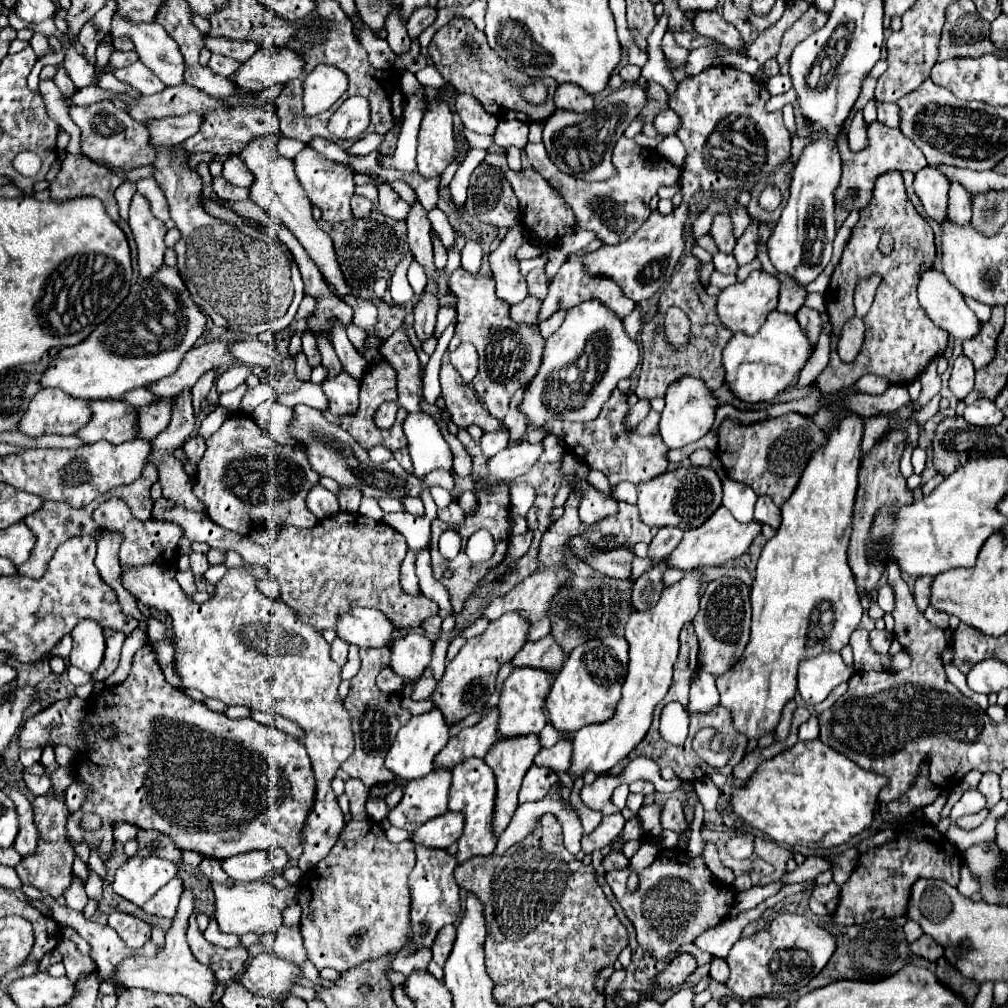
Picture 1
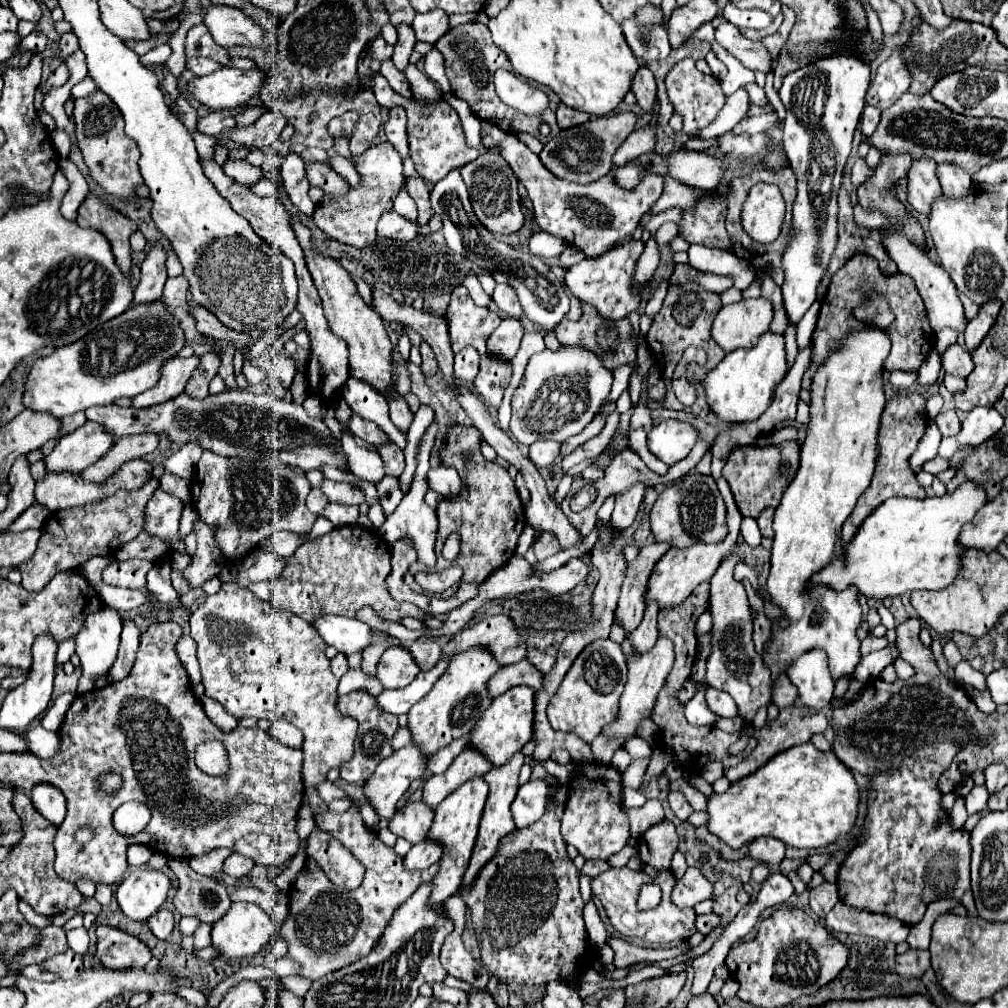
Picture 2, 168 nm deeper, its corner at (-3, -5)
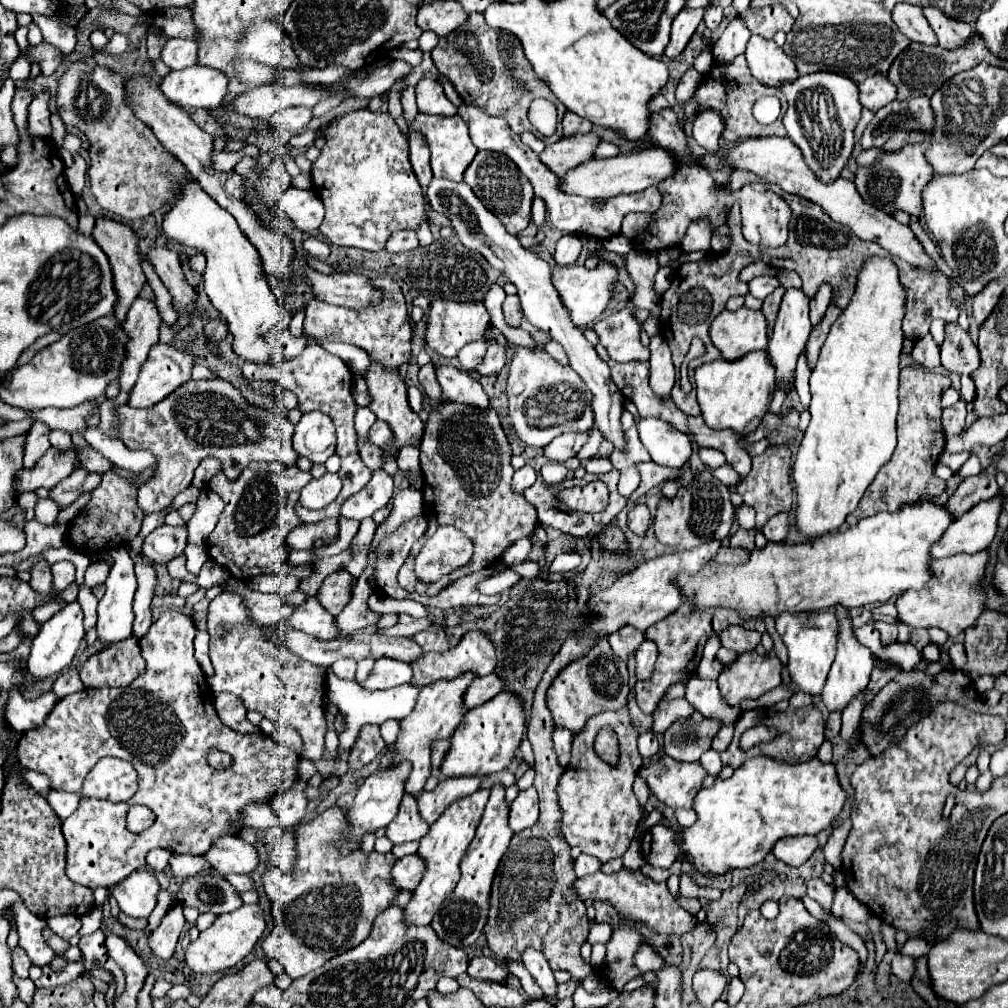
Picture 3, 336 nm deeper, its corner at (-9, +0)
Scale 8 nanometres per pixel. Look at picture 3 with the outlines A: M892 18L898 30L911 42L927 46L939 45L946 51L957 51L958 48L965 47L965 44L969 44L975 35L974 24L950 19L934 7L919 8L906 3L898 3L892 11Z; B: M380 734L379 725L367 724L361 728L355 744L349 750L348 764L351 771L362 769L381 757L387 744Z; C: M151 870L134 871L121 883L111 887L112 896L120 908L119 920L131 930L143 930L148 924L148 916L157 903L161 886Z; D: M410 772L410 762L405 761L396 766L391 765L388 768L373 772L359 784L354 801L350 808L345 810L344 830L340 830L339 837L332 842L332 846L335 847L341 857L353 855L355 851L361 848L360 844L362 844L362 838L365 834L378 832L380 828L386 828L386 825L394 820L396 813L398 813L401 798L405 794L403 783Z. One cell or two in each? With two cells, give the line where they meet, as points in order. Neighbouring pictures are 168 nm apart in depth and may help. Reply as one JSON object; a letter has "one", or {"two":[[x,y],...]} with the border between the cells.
{"A":{"two":[[923,8],[923,15],[939,44]]},"B":"one","C":{"two":[[121,913],[134,917],[147,919]]},"D":"one"}

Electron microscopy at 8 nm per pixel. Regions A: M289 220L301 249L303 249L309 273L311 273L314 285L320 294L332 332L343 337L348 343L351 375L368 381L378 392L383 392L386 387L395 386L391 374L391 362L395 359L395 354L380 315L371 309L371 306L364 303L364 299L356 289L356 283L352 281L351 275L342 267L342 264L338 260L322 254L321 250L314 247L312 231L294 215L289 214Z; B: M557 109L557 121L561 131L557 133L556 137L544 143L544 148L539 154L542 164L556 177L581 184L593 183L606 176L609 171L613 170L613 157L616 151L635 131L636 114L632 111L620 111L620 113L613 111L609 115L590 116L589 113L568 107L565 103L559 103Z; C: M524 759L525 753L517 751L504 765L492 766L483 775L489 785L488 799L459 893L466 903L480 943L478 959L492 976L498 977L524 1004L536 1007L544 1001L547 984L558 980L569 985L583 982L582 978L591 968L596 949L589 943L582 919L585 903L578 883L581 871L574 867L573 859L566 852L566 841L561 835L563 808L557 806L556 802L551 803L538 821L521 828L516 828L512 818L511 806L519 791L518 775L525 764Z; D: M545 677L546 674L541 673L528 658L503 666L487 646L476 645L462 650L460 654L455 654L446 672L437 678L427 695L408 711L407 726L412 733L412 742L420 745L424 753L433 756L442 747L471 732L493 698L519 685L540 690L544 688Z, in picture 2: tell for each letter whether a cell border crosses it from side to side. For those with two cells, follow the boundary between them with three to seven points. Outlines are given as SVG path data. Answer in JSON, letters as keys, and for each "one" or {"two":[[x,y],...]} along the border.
{"A":"one","B":{"two":[[590,116],[588,120],[581,124],[560,129]]},"C":{"two":[[516,828],[500,839],[498,847],[491,857],[479,869],[471,881],[463,885]]},"D":{"two":[[502,665],[487,682],[488,691],[493,697]]}}

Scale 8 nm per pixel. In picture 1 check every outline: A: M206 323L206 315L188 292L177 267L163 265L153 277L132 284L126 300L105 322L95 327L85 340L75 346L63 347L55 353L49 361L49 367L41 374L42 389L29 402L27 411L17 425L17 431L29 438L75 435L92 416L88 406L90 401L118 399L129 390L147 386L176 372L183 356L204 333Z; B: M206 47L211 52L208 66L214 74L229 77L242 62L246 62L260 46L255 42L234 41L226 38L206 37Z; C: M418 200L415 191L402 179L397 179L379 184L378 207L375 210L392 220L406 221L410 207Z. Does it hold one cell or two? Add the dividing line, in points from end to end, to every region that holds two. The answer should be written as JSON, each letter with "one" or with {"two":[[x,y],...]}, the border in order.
{"A":{"two":[[42,389],[45,387],[56,387],[74,397],[89,401]]},"B":{"two":[[211,53],[219,53],[241,62]]},"C":{"two":[[387,183],[398,195],[410,206]]}}

